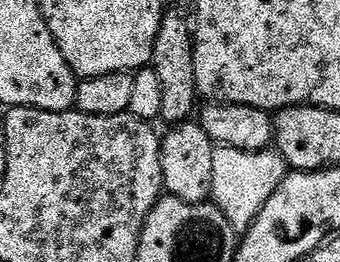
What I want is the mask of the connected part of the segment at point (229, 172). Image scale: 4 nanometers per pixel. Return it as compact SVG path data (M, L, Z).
M217 147L214 151L211 203L215 204L218 210L222 210L222 214L232 223L236 233L243 234L256 221L262 206L266 206L270 194L274 194L285 175L284 159L275 150L247 152L237 148Z

